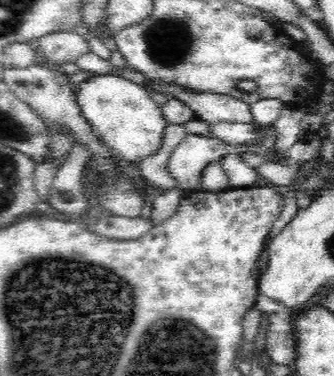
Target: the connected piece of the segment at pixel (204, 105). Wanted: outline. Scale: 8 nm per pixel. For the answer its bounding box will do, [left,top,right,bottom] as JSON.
[111,64,253,125]

